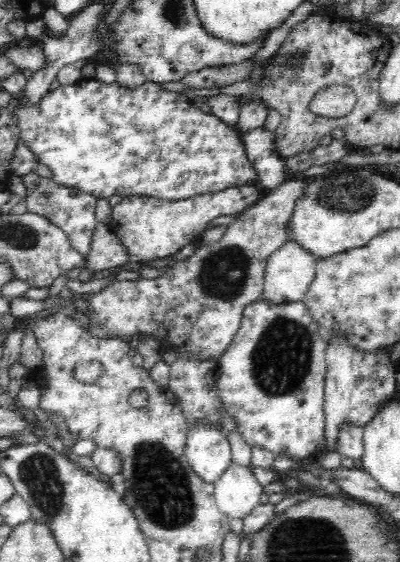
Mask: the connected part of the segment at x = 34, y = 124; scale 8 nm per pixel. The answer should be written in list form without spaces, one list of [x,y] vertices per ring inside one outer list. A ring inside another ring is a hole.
[[[82,79],[73,85],[62,85],[41,97],[29,98],[28,108],[20,103],[16,109],[19,140],[30,148],[37,163],[48,165],[52,180],[80,190],[89,200],[108,199],[116,194],[181,200],[227,187],[240,187],[259,177],[234,126],[196,108],[182,94],[166,91],[148,80],[134,90],[128,90],[118,83],[106,85],[96,79]]]

